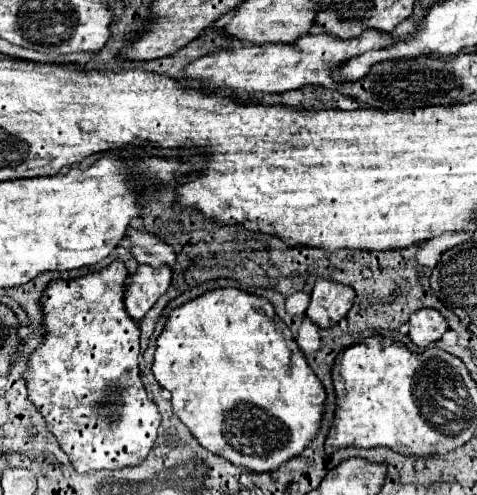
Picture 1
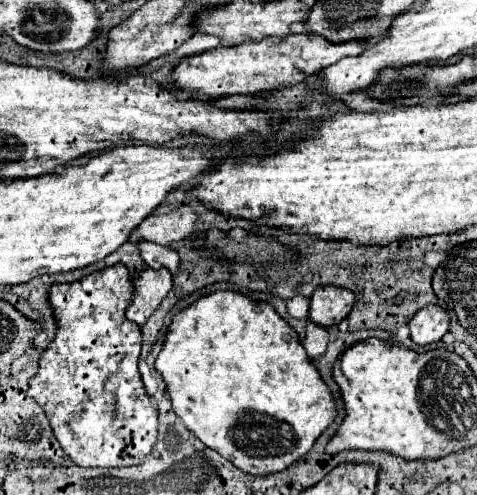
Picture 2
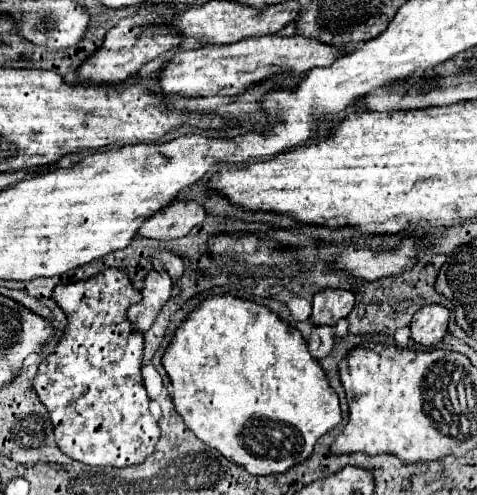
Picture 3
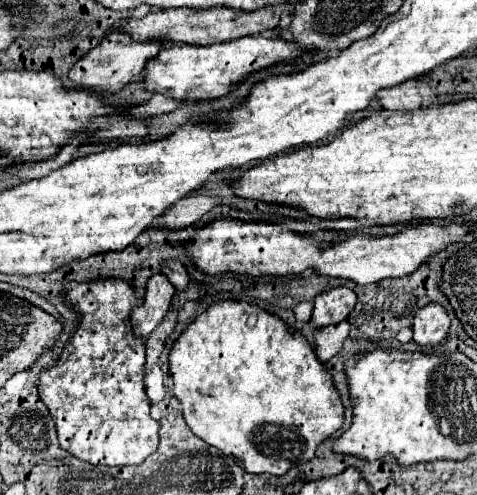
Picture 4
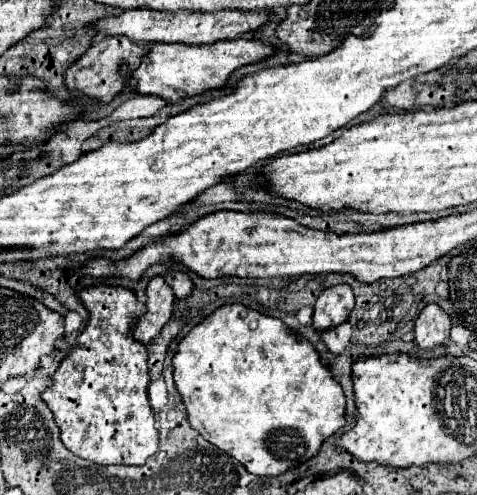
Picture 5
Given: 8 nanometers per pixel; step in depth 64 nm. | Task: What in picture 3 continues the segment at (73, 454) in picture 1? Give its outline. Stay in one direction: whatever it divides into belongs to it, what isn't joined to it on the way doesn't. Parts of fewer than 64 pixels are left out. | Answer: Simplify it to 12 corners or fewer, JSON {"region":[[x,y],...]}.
{"region":[[122,268],[58,284],[32,388],[60,450],[124,468],[160,430]]}

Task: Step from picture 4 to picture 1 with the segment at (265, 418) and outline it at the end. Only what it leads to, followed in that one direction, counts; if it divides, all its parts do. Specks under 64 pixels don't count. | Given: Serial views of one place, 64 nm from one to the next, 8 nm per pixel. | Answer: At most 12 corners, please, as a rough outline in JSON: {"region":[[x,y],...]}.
{"region":[[274,306],[174,308],[152,374],[212,454],[268,472],[326,392]]}

